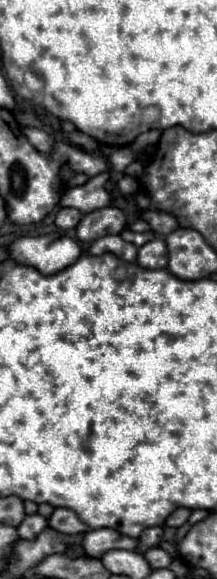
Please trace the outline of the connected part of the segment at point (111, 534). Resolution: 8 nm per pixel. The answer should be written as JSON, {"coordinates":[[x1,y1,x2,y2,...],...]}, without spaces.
{"coordinates":[[99,528,99,530,89,530,83,534,81,540,81,548,85,554,99,558,101,554,105,554,107,550,113,548,121,548,121,550,133,550,137,546,137,540,127,538,123,534,119,534,117,530,111,528]]}

